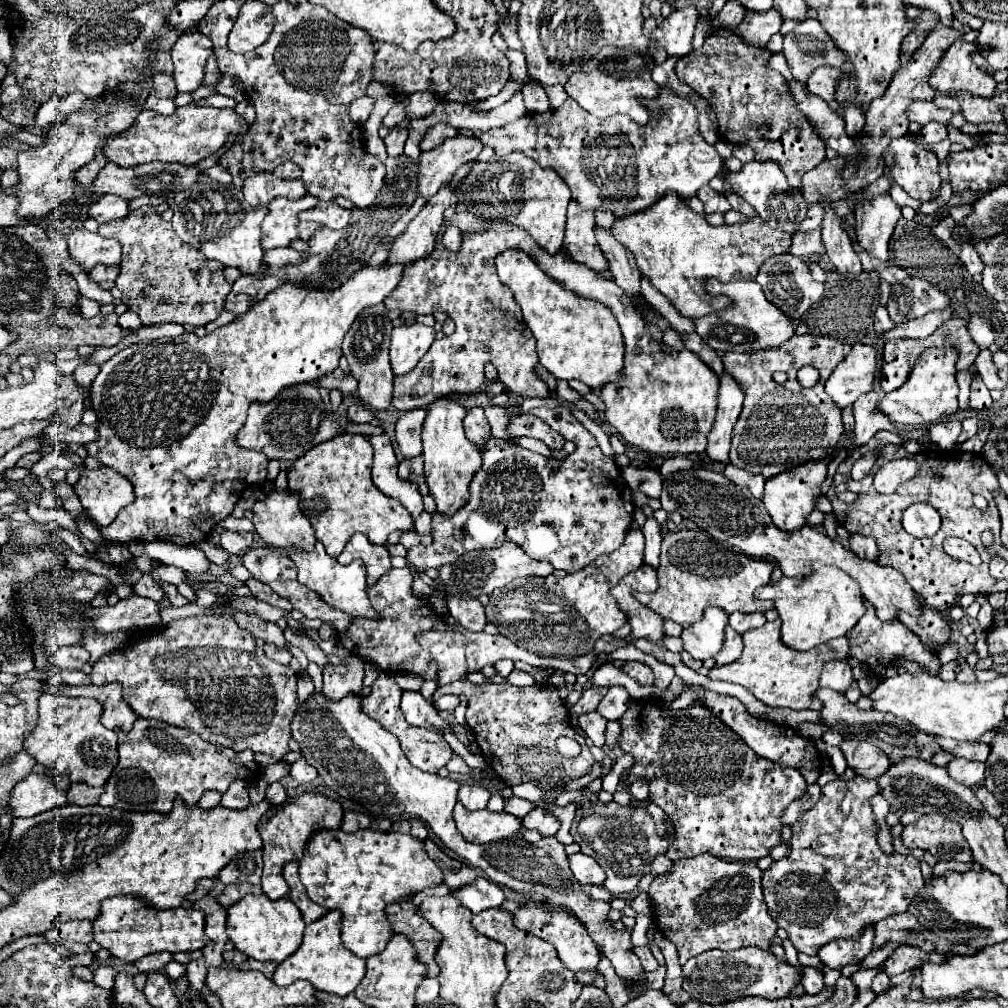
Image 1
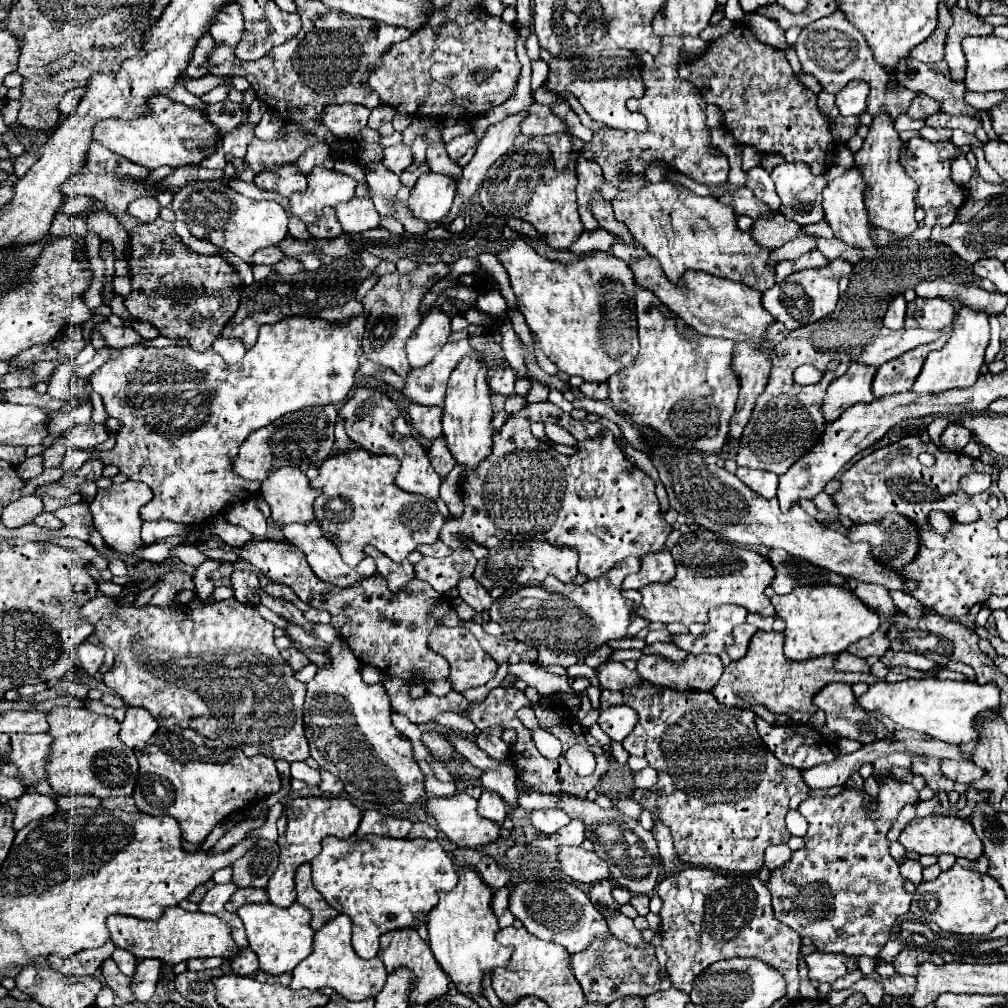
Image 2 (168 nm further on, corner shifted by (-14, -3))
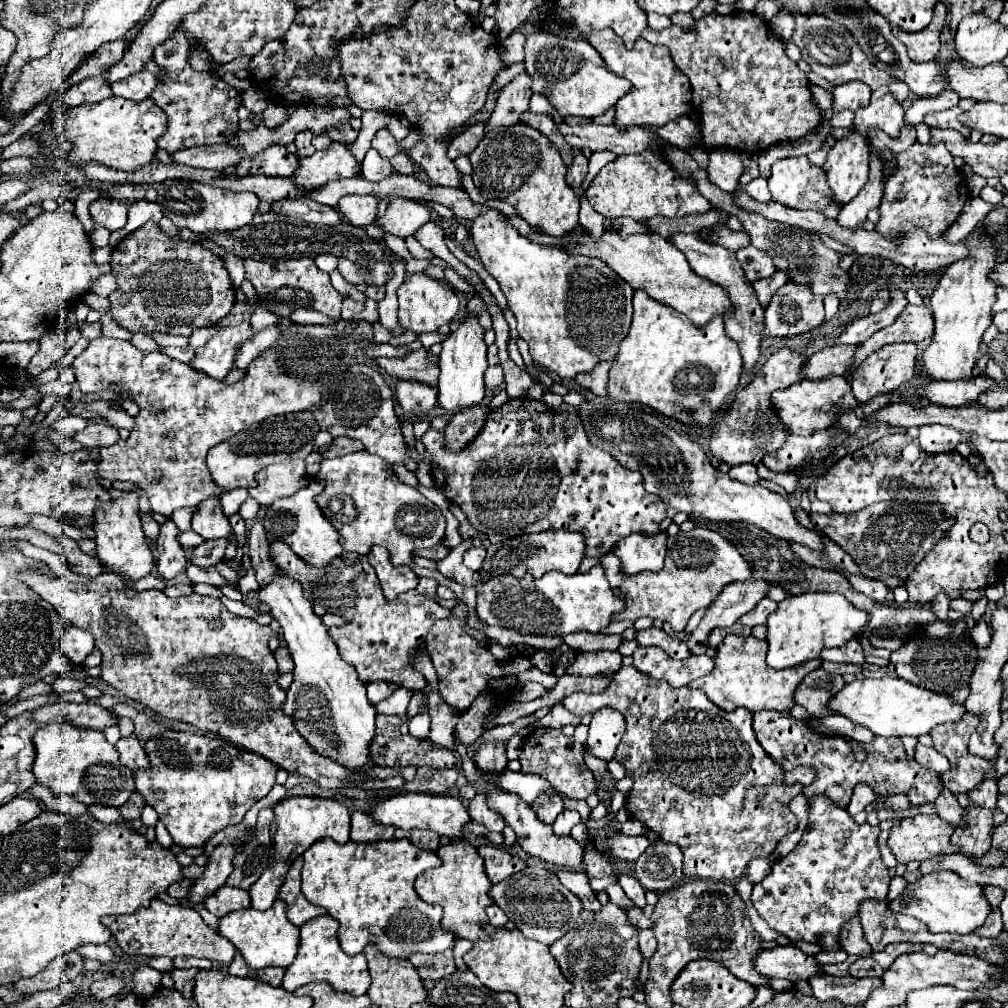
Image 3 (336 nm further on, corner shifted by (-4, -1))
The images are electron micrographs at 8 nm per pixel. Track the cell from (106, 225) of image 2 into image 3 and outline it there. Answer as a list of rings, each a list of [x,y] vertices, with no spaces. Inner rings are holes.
[[[116,186],[108,190],[106,198],[98,198],[90,204],[90,216],[96,224],[108,230],[120,230],[126,226],[128,206],[136,198],[144,198],[142,186]]]

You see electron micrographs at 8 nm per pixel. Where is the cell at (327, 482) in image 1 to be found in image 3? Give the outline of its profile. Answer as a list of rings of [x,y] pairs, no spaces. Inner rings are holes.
[[[362,450],[322,460],[314,480],[324,482],[324,492],[316,496],[316,504],[338,530],[340,544],[348,552],[366,554],[370,546],[378,544],[390,552],[390,562],[394,566],[410,566],[410,556],[416,548],[432,548],[444,536],[446,520],[440,508],[416,488],[402,484],[380,456]]]

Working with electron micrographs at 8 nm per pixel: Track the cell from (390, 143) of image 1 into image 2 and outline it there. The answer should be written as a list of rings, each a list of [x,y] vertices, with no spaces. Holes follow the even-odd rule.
[[[396,144],[384,150],[382,156],[382,164],[386,166],[386,170],[390,170],[392,174],[400,176],[410,164],[412,164],[412,150],[406,144]]]

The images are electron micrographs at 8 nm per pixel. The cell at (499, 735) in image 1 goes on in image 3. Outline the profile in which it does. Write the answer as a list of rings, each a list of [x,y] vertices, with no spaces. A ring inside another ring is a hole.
[[[536,728],[532,730],[532,736],[524,738],[522,752],[520,752],[520,772],[524,774],[538,774],[544,776],[558,792],[566,794],[568,798],[588,798],[592,792],[596,792],[596,780],[582,758],[582,744],[578,744],[574,738],[568,738],[562,734],[562,730],[554,728]]]

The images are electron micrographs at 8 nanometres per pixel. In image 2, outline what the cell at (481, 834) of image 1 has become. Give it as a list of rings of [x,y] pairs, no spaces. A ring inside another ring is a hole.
[[[468,794],[428,798],[424,810],[458,848],[478,848],[496,842],[500,836],[500,826],[480,818],[476,812],[476,800]]]

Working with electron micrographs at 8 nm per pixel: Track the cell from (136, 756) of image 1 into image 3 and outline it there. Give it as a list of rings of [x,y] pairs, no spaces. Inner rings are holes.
[[[164,730],[160,736],[146,740],[144,750],[146,750],[146,754],[148,754],[150,768],[138,768],[138,770],[134,772],[136,792],[146,800],[146,804],[150,804],[150,806],[158,812],[158,818],[164,822],[164,826],[166,826],[166,830],[170,832],[170,836],[174,838],[174,842],[176,842],[178,846],[184,846],[184,848],[188,848],[188,846],[204,846],[204,844],[210,840],[210,836],[214,836],[216,832],[224,830],[226,826],[234,826],[234,824],[238,824],[238,822],[244,818],[244,814],[246,814],[246,812],[248,812],[248,810],[260,800],[260,798],[264,798],[264,796],[270,792],[270,788],[274,786],[274,782],[276,782],[276,780],[274,780],[276,770],[278,770],[276,764],[270,764],[270,760],[266,760],[266,758],[262,758],[262,756],[258,756],[258,754],[254,754],[254,752],[236,750],[236,748],[232,748],[230,744],[226,744],[224,740],[220,740],[220,738],[216,738],[216,736],[210,736],[210,734],[190,734],[190,732]]]

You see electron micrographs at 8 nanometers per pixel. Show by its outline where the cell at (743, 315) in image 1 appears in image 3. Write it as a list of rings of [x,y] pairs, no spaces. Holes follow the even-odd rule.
[[[604,232],[598,242],[592,242],[590,236],[582,238],[578,242],[578,248],[570,254],[584,254],[584,256],[596,256],[604,260],[622,280],[626,280],[634,290],[644,290],[654,300],[672,306],[680,314],[688,316],[694,326],[702,328],[706,326],[714,316],[728,316],[734,312],[732,300],[728,298],[726,290],[718,284],[698,276],[686,256],[670,244],[670,240],[664,240],[658,234],[634,234],[620,238],[618,234]]]

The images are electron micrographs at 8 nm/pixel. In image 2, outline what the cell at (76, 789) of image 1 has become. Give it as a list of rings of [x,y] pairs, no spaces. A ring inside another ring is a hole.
[[[126,796],[126,798],[108,798],[102,804],[106,808],[120,808],[120,810],[126,810],[126,812],[140,812],[140,810],[136,810],[134,798],[130,798],[130,796]]]

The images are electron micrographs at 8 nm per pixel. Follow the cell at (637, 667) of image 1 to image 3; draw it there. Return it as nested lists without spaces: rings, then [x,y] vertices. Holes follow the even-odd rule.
[[[640,646],[634,652],[634,666],[650,678],[666,680],[672,688],[682,688],[688,686],[692,680],[710,674],[714,668],[714,660],[710,656],[674,660],[660,648]]]

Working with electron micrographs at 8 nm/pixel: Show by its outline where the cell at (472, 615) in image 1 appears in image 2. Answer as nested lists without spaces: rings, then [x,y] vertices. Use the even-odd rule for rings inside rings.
[[[468,576],[468,578],[462,578],[458,580],[458,592],[460,592],[460,598],[470,604],[476,612],[484,612],[484,610],[490,610],[490,604],[494,602],[494,598],[490,596],[490,590],[484,588],[474,576]]]

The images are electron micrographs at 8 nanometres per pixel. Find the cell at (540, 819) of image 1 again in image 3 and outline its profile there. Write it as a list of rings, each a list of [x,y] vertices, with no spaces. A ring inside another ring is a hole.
[[[554,796],[554,798],[538,798],[536,804],[534,804],[534,810],[536,810],[536,816],[544,824],[554,824],[556,816],[564,810],[564,806],[562,806],[562,800],[558,796]]]

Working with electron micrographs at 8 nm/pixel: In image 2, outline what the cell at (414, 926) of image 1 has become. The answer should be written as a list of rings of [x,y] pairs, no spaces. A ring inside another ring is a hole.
[[[408,928],[408,930],[392,930],[392,932],[386,932],[380,936],[380,952],[378,952],[380,960],[384,962],[386,966],[386,972],[392,974],[394,968],[408,968],[416,978],[416,988],[412,990],[410,994],[410,1006],[416,1006],[416,1004],[428,1004],[432,1000],[438,1000],[442,996],[446,996],[448,992],[448,986],[450,986],[450,980],[448,976],[440,970],[440,964],[436,962],[436,958],[432,956],[430,952],[430,946],[418,936],[416,930]]]

